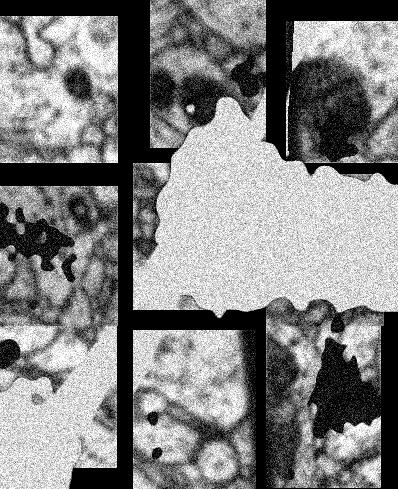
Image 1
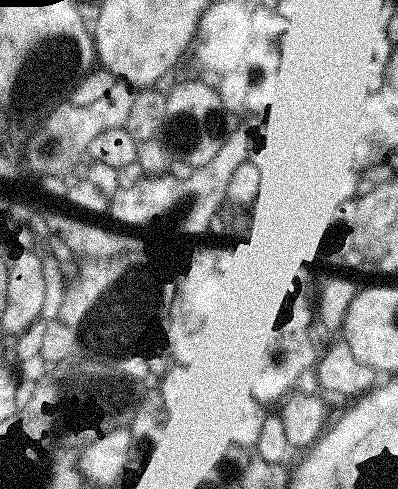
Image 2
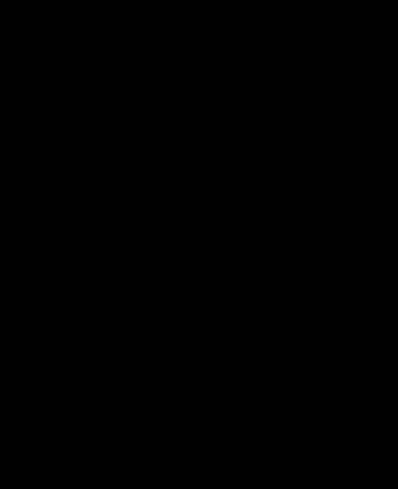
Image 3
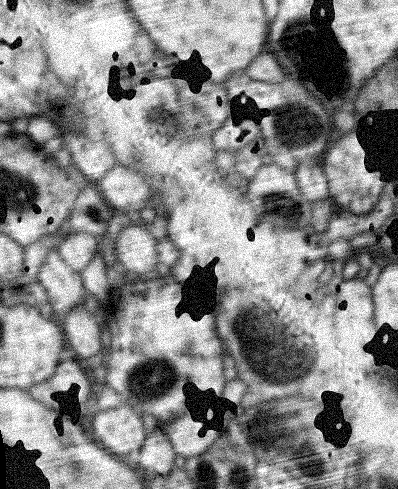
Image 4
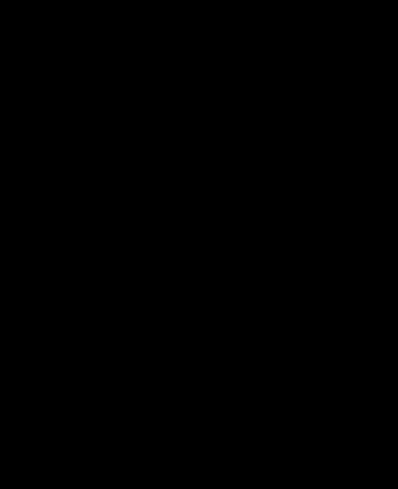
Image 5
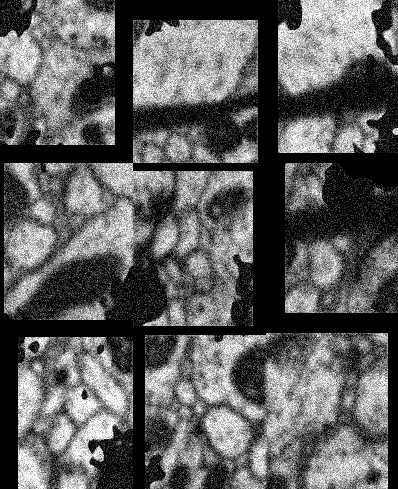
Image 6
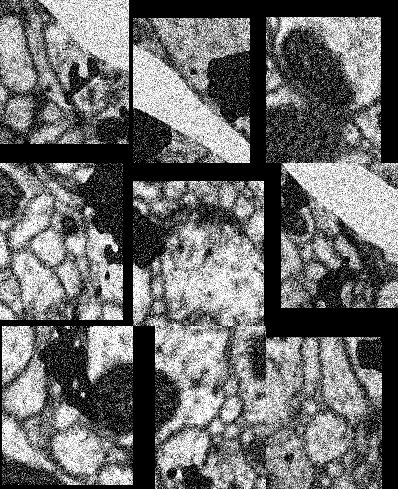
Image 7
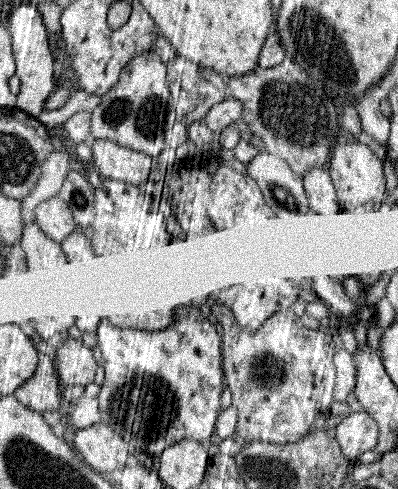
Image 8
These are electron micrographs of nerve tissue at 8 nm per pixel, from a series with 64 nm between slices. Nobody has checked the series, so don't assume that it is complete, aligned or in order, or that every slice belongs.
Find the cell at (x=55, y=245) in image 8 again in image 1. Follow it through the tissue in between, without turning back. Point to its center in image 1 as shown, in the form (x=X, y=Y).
(x=55, y=278)

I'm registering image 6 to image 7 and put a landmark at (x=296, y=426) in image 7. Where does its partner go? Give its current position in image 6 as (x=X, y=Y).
(x=51, y=39)

